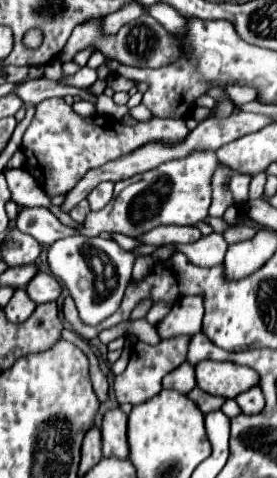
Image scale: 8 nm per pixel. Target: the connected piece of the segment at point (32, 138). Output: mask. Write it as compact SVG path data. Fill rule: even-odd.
M46 99L36 105L34 119L22 137L20 151L26 157L22 169L36 179L48 197L66 195L74 189L74 183L86 175L86 171L102 167L110 159L118 159L152 141L178 145L186 139L186 133L190 131L184 119L164 119L152 115L148 121L138 121L136 125L128 127L122 125L122 121L112 121L104 115L80 117L70 105L66 105L64 99Z

